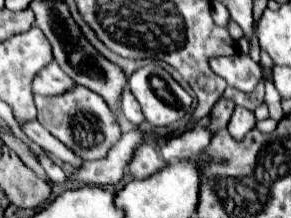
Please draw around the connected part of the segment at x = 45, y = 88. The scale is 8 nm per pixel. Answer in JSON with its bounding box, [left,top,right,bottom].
[33,62,75,96]

